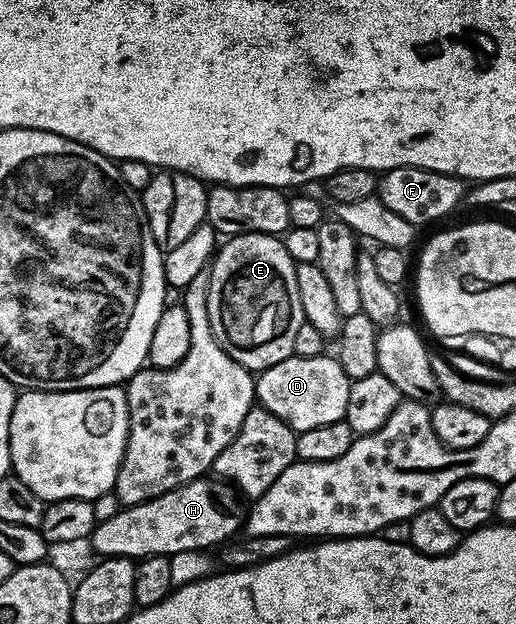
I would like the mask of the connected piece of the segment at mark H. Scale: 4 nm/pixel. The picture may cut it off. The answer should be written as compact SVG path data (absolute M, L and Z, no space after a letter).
M218 477L193 479L172 491L161 493L156 499L132 507L120 506L109 521L95 524L89 544L96 551L96 556L112 555L136 561L148 559L151 555L176 557L186 551L203 551L214 543L223 545L238 536L235 534L245 523L245 507L239 504L238 498L236 488Z

